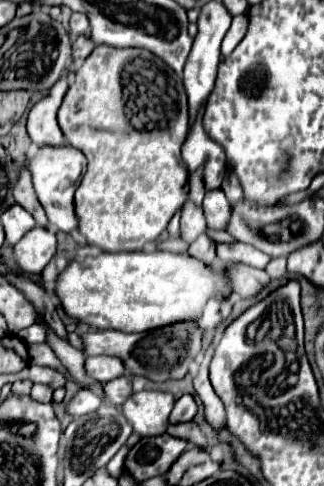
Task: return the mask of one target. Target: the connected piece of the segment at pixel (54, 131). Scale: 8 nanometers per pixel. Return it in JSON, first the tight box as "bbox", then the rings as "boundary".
{"bbox":[27,69,69,145],"boundary":[[[65,69],[61,79],[49,89],[49,93],[29,111],[27,131],[35,145],[63,145],[63,133],[57,125],[57,109],[67,91],[67,75],[69,71]]]}

